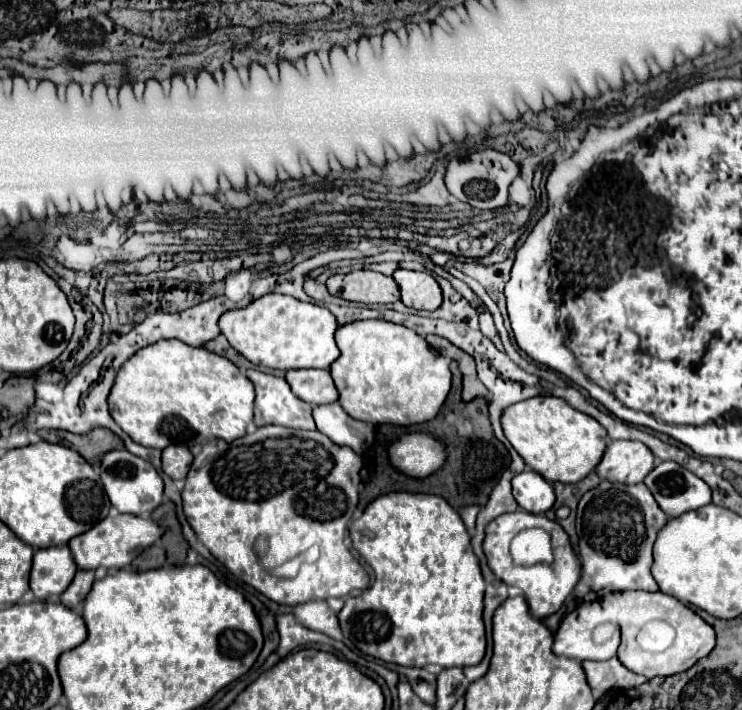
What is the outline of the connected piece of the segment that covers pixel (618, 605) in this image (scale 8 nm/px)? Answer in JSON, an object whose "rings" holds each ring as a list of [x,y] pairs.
{"rings":[[[661,591],[609,593],[609,597],[601,599],[601,603],[609,613],[617,615],[617,623],[621,627],[621,645],[617,651],[619,661],[627,669],[647,679],[653,679],[657,675],[667,677],[673,673],[683,673],[699,659],[707,657],[715,647],[713,627],[679,599],[669,597]]]}

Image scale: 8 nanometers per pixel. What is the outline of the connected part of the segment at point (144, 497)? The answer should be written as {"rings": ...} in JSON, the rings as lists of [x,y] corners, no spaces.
{"rings":[[[125,449],[109,451],[103,457],[101,467],[99,467],[99,475],[103,479],[103,485],[105,485],[105,491],[111,499],[111,505],[119,513],[145,515],[145,513],[151,513],[157,505],[161,505],[161,499],[163,499],[163,479],[161,479],[161,475],[157,473],[157,469],[149,461],[129,453]]]}

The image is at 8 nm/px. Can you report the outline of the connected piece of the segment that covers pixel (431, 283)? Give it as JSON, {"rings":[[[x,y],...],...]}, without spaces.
{"rings":[[[397,269],[393,279],[401,287],[401,301],[411,309],[435,311],[443,301],[439,283],[425,271]]]}

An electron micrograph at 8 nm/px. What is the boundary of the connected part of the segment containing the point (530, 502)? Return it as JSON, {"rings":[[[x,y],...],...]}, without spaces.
{"rings":[[[523,471],[513,477],[513,497],[529,513],[545,513],[555,503],[553,485],[535,471]]]}

